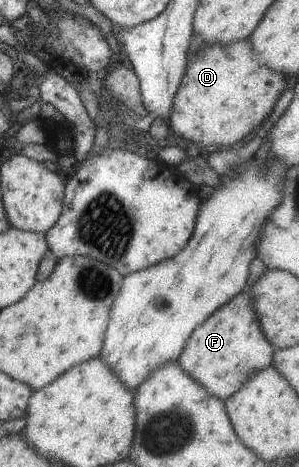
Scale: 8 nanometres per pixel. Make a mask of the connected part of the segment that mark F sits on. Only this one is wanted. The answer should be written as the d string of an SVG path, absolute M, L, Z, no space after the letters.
M246 285L246 289L218 306L218 309L193 329L177 361L194 381L203 385L215 398L224 401L250 376L271 365L275 350L264 337L259 321L255 317Z

